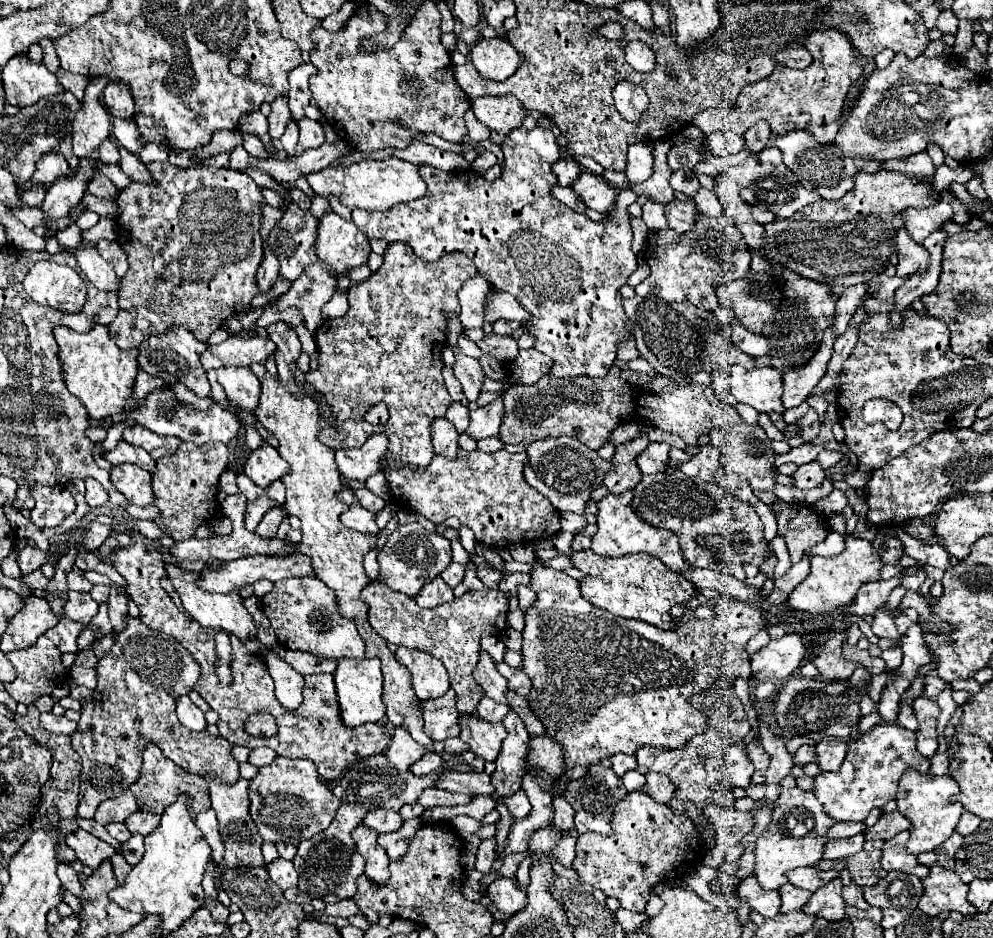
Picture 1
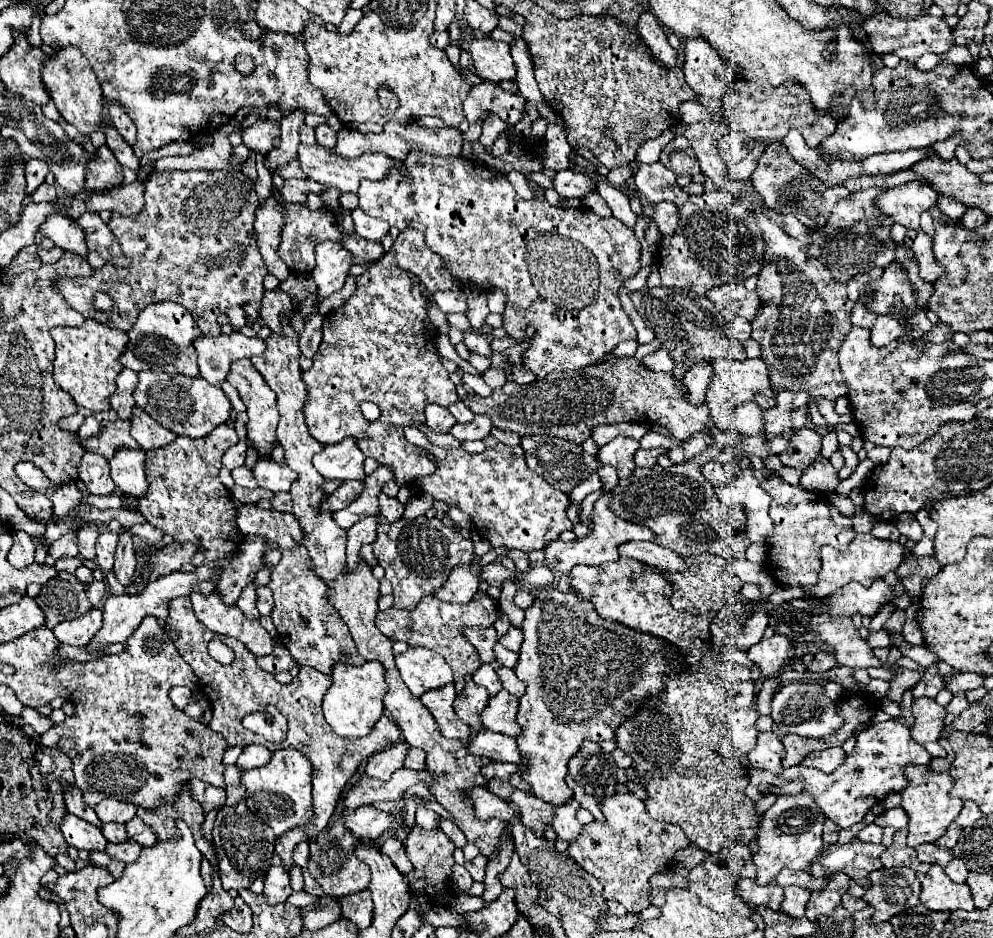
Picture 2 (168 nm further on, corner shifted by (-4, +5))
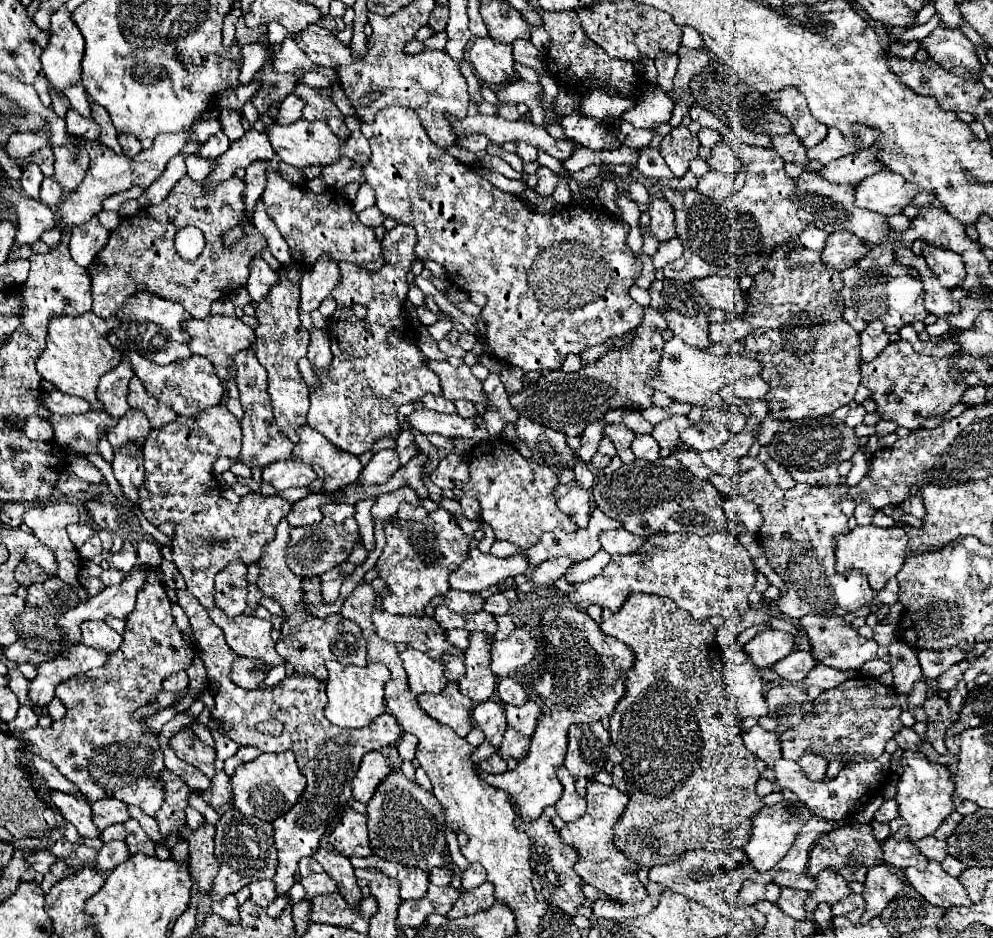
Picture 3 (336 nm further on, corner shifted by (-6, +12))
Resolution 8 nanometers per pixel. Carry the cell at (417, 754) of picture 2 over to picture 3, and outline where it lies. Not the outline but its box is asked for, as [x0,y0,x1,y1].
[396,734,418,760]

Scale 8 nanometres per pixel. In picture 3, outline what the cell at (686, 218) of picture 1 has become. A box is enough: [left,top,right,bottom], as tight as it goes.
[648,198,676,242]

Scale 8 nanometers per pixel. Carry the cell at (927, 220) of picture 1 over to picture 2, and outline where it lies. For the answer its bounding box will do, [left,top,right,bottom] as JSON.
[876,181,938,229]

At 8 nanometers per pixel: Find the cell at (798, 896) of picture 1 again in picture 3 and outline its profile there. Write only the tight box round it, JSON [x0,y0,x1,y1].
[776,888,808,920]

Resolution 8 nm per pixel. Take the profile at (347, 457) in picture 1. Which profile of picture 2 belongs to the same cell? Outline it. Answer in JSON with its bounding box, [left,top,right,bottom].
[314,439,364,479]

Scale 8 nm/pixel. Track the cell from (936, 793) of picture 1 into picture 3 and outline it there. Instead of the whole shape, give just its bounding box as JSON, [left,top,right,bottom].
[896,750,954,842]

